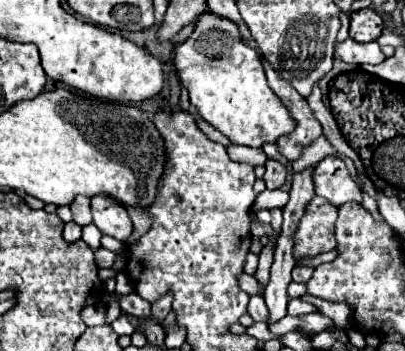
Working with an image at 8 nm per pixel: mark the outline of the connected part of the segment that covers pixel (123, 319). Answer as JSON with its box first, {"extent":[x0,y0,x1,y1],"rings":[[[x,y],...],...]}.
{"extent":[111,313,135,335],"rings":[[[121,313],[121,315],[111,323],[111,327],[115,329],[117,335],[131,335],[131,329],[135,329],[135,327],[131,325],[127,313]]]}

